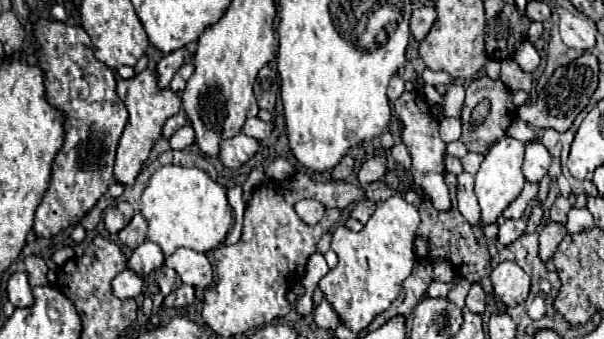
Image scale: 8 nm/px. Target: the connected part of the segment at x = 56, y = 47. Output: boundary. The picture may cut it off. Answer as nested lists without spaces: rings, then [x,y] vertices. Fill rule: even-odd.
[[[42,19],[36,23],[34,35],[36,35],[36,43],[38,43],[38,53],[40,53],[38,61],[40,61],[42,71],[46,73],[44,85],[46,85],[48,101],[54,107],[58,107],[60,111],[64,111],[64,115],[66,115],[64,145],[54,159],[50,187],[48,187],[40,207],[36,209],[36,217],[34,217],[34,233],[38,237],[48,239],[48,237],[64,231],[68,225],[82,221],[84,215],[96,205],[96,201],[114,183],[112,169],[114,169],[114,159],[116,159],[116,147],[118,147],[118,139],[124,131],[124,125],[128,121],[128,111],[126,111],[124,103],[120,101],[120,97],[116,95],[116,71],[106,67],[104,63],[100,63],[94,57],[92,41],[82,27]]]

